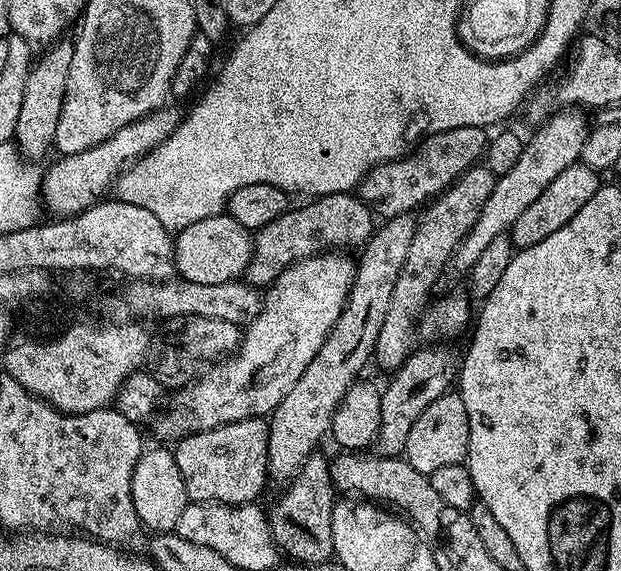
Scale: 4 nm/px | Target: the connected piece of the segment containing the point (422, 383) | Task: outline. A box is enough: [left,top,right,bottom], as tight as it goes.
[374,343,461,457]

